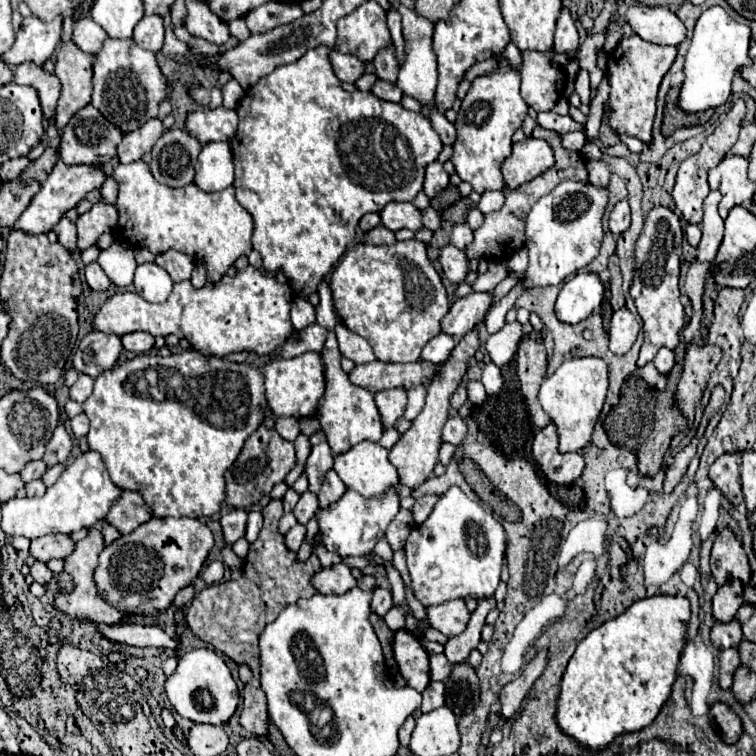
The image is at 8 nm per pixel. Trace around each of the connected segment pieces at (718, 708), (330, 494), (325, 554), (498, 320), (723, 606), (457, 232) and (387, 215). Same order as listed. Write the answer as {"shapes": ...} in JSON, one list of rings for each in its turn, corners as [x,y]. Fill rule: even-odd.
{"shapes":[[[[714,702],[712,708],[710,708],[710,718],[712,722],[718,726],[724,742],[728,744],[734,744],[740,740],[744,728],[742,728],[742,722],[738,718],[738,714],[724,702]]],[[[334,470],[328,472],[326,478],[324,478],[324,486],[318,494],[320,508],[328,508],[328,504],[336,504],[336,500],[340,500],[340,496],[344,496],[344,492],[346,492],[346,486],[338,478],[338,474]]],[[[314,546],[314,548],[316,548],[316,554],[318,554],[318,558],[320,558],[320,564],[322,564],[324,568],[332,568],[332,564],[340,564],[340,562],[342,562],[340,556],[328,552],[324,546]]],[[[520,280],[498,304],[494,304],[494,306],[490,308],[490,312],[488,312],[488,316],[486,316],[486,330],[488,330],[488,334],[494,334],[494,332],[502,330],[506,312],[514,306],[516,298],[520,298],[524,292],[526,292],[526,286],[524,286],[524,282]]],[[[728,580],[724,586],[718,588],[712,602],[712,612],[718,622],[730,622],[736,618],[738,608],[744,604],[742,588],[744,586],[740,580]]],[[[458,224],[452,228],[452,236],[450,236],[450,242],[460,248],[460,250],[466,250],[466,246],[472,242],[472,230],[468,224]]],[[[390,202],[382,212],[380,212],[382,224],[390,228],[392,232],[408,228],[408,230],[422,230],[422,214],[412,202]]]]}

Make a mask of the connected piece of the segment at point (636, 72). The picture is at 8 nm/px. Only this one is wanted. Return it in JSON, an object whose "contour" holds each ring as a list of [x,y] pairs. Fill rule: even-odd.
{"contour":[[[636,34],[622,38],[618,42],[618,46],[608,54],[608,66],[606,66],[610,96],[604,104],[604,122],[612,132],[634,136],[644,144],[652,142],[652,124],[656,114],[658,86],[674,60],[676,60],[674,46],[658,46],[642,40]]]}

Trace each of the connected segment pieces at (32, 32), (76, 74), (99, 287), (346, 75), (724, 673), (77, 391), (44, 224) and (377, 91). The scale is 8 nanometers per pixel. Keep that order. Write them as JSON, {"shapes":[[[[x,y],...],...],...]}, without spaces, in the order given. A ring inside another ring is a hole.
{"shapes":[[[[28,16],[22,22],[22,28],[16,34],[16,42],[14,46],[4,52],[2,60],[10,66],[18,66],[26,60],[34,62],[34,64],[44,64],[56,44],[60,42],[62,36],[62,16],[54,18],[52,22],[42,22],[36,16]]],[[[72,40],[62,42],[56,54],[54,76],[62,84],[62,94],[58,98],[58,108],[56,108],[56,126],[60,136],[68,120],[90,102],[92,56],[80,52],[80,48],[76,48]]],[[[92,262],[86,266],[86,282],[92,290],[96,292],[102,292],[102,290],[108,290],[110,288],[110,278],[104,274],[104,270],[98,266],[98,262]]],[[[338,50],[330,52],[330,64],[342,82],[356,82],[364,72],[364,64],[356,56],[342,54]]],[[[728,648],[720,652],[720,688],[730,688],[732,686],[732,676],[734,670],[740,666],[740,654],[736,648]]],[[[80,374],[80,378],[76,380],[76,384],[70,386],[70,398],[82,404],[92,394],[92,384],[94,384],[94,380],[90,376]]],[[[59,158],[56,168],[50,172],[48,180],[42,184],[40,192],[32,198],[30,206],[18,218],[14,228],[16,230],[24,230],[28,234],[46,234],[46,232],[50,232],[52,226],[62,218],[62,214],[66,210],[74,208],[90,190],[102,188],[104,180],[106,180],[104,168],[100,168],[100,172],[96,172],[96,168],[88,168],[88,164],[72,164],[72,166],[68,166]]],[[[376,80],[372,86],[372,94],[378,96],[380,100],[390,100],[390,102],[400,102],[402,91],[397,85],[388,84],[384,80]]]]}

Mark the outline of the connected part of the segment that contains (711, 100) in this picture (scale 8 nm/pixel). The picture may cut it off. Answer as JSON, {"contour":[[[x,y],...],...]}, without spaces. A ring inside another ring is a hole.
{"contour":[[[712,6],[698,18],[684,62],[686,78],[680,90],[680,108],[684,112],[702,112],[716,108],[730,98],[732,78],[736,76],[738,68],[752,64],[748,56],[750,38],[750,26],[734,20],[722,6]]]}

